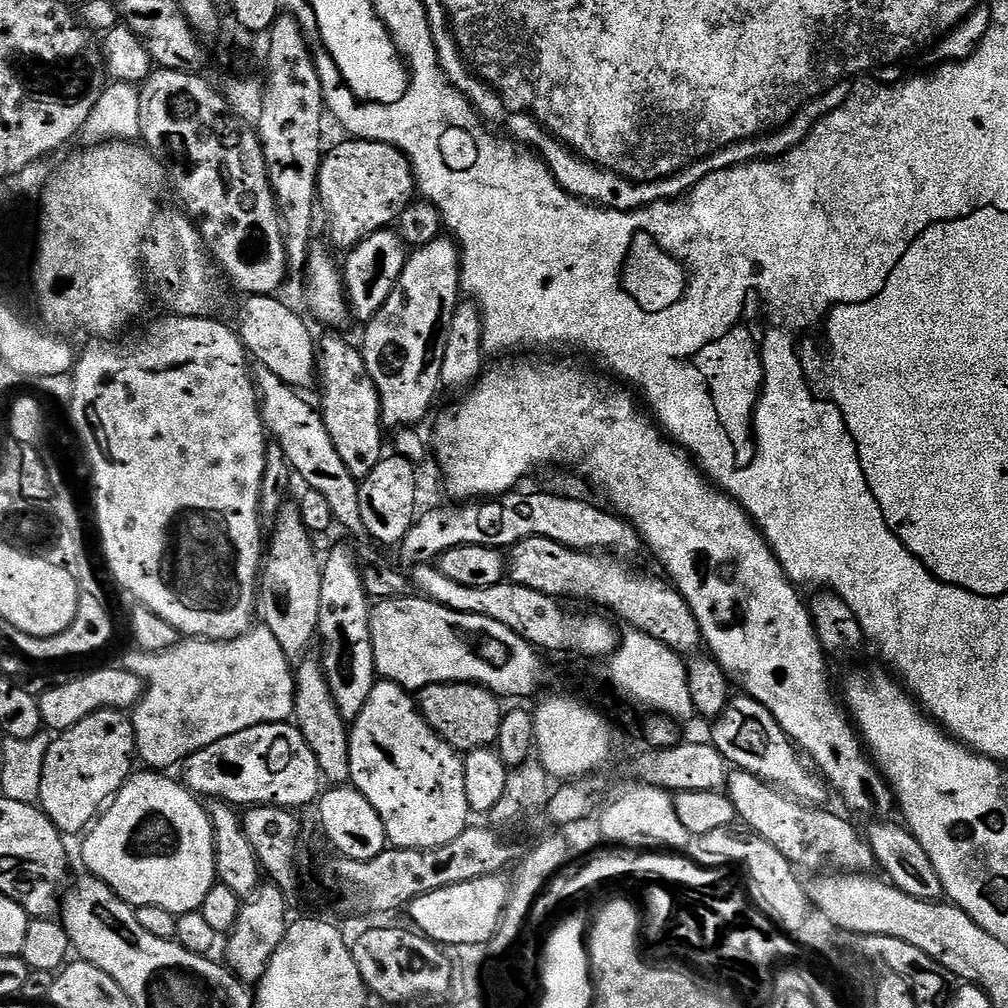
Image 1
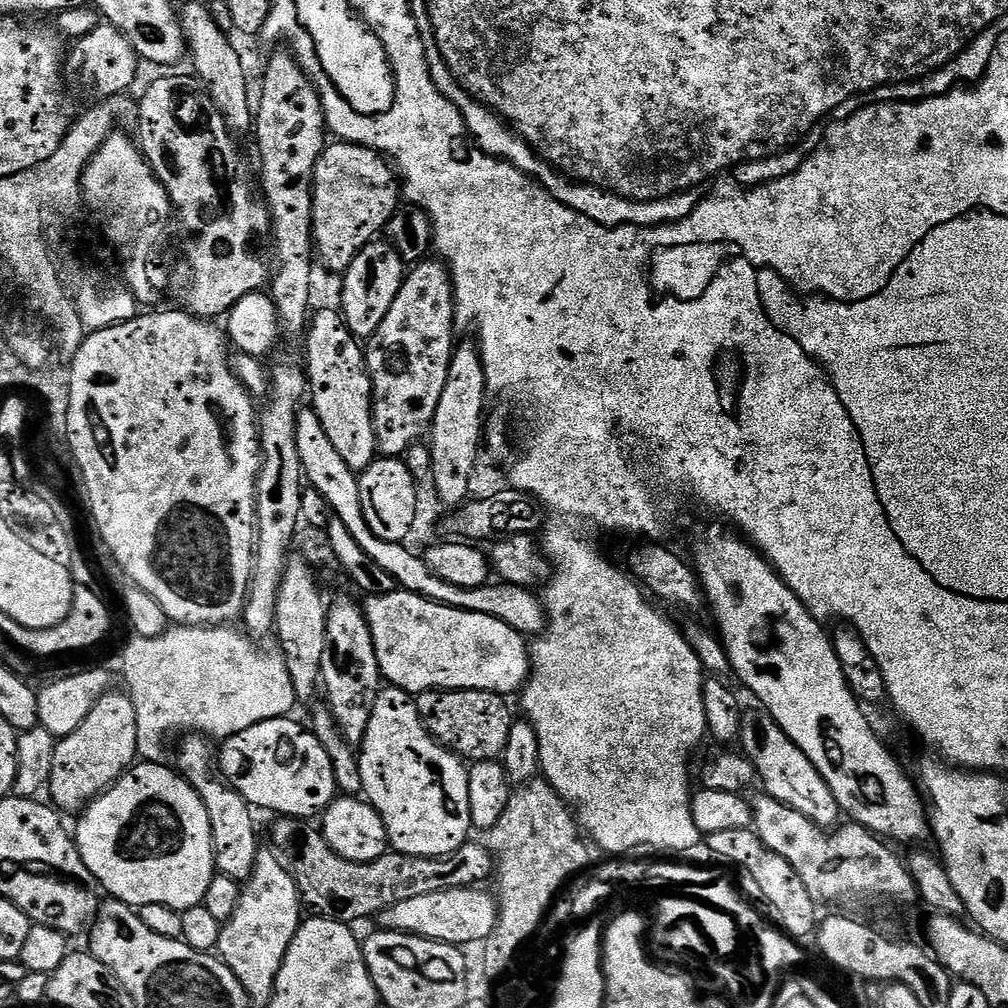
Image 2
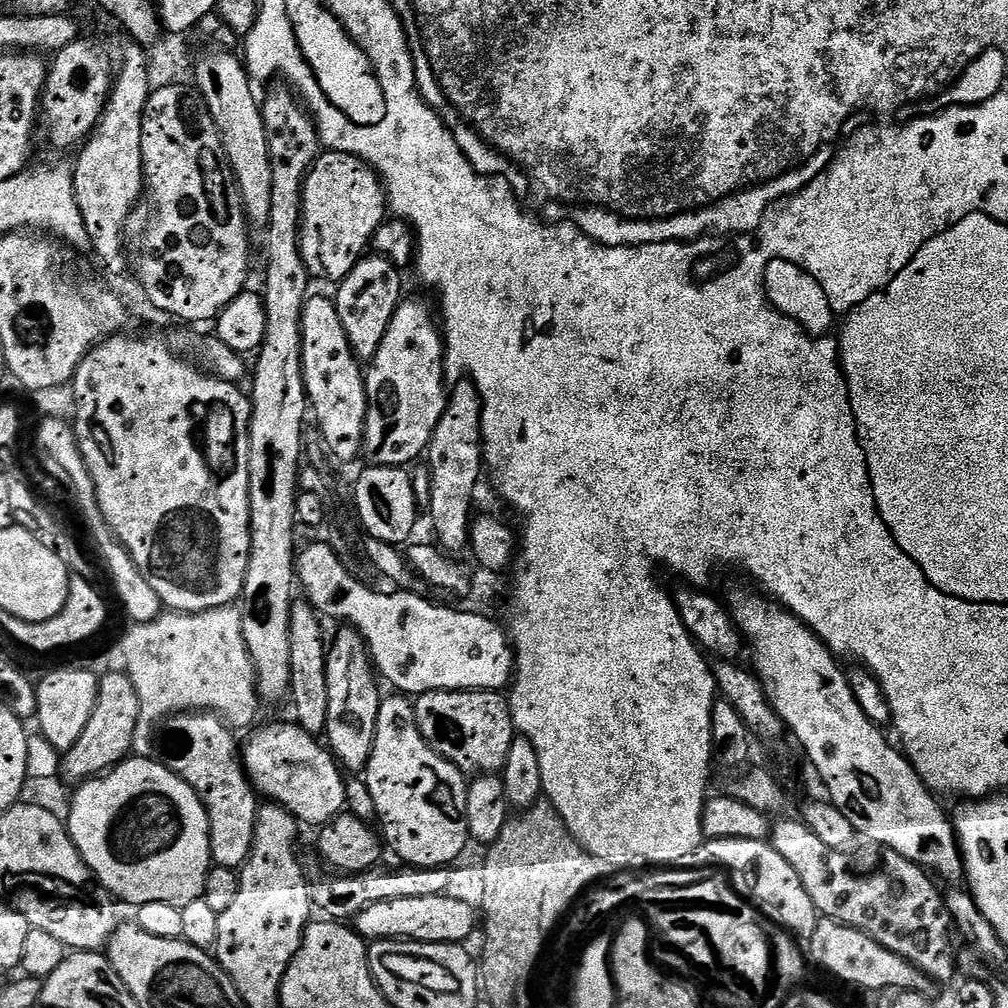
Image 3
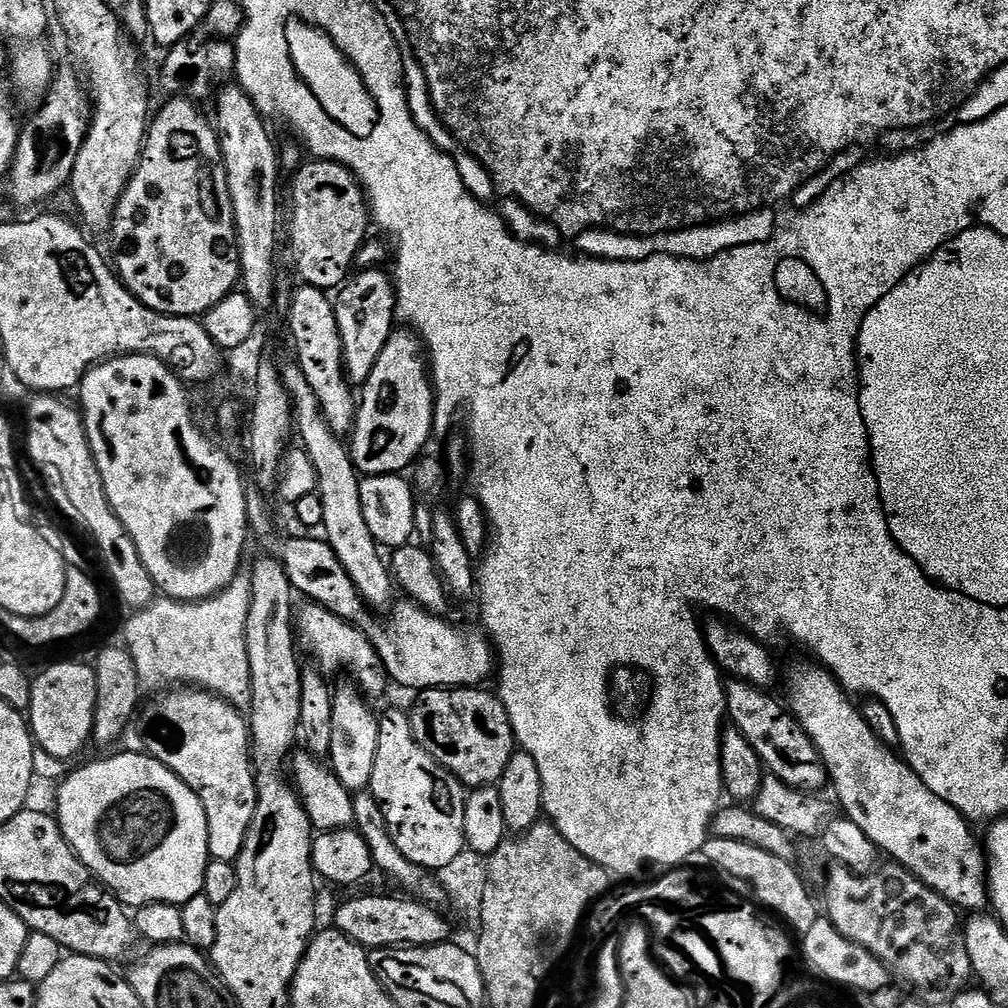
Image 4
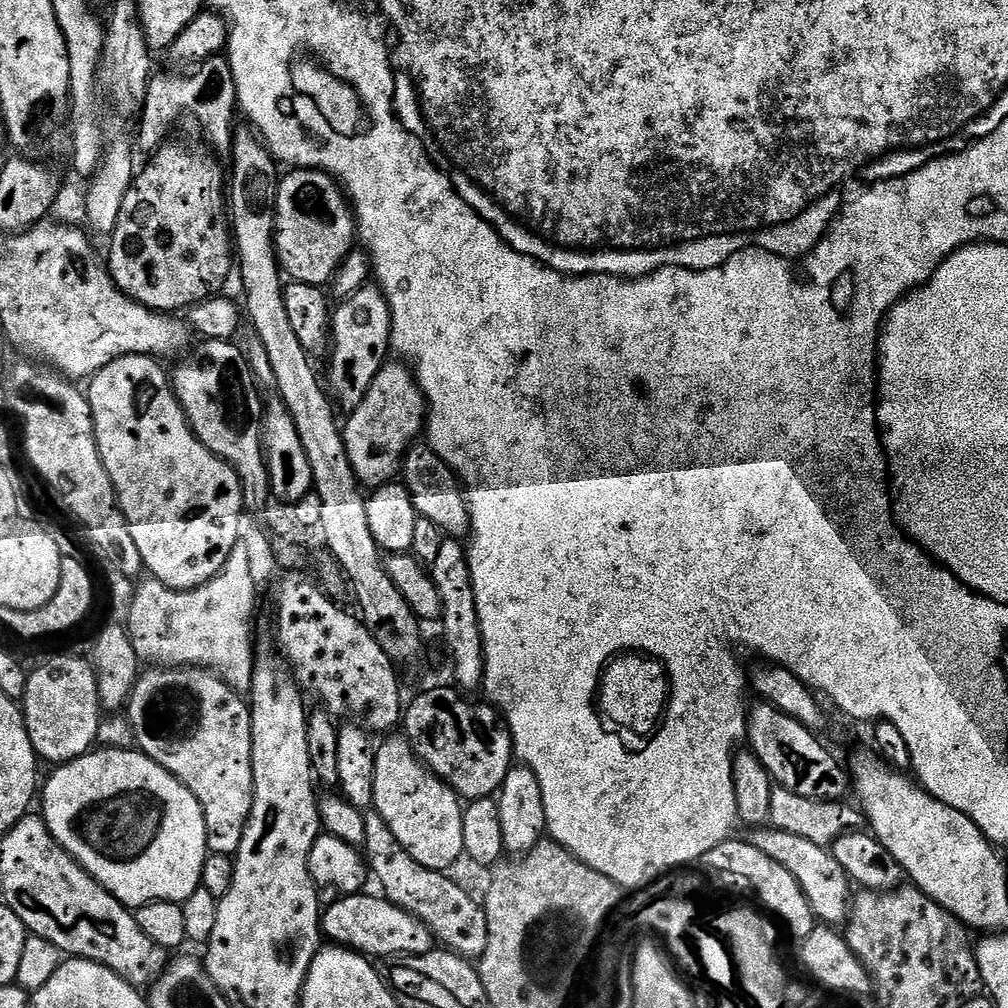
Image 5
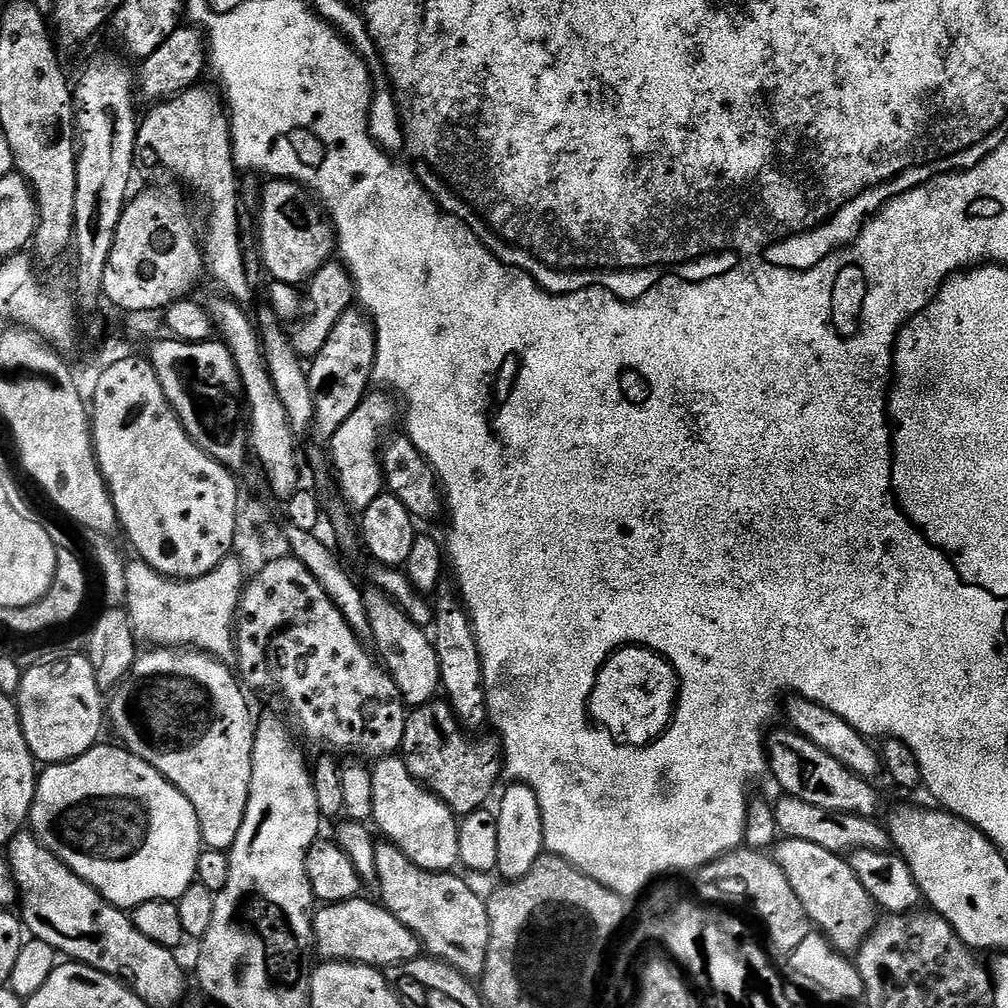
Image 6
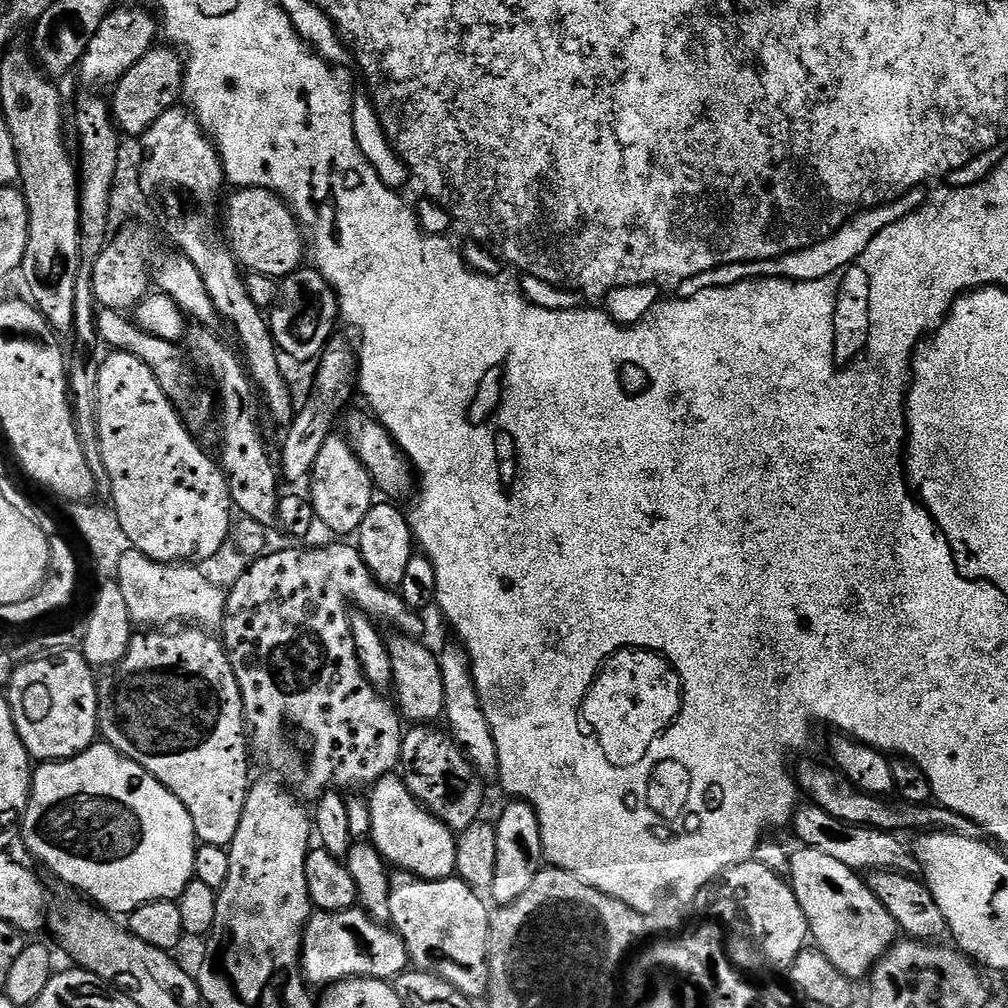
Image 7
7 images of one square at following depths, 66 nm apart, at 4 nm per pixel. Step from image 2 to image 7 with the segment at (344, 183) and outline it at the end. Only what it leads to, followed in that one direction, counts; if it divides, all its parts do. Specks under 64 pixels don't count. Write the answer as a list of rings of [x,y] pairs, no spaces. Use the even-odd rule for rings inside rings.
[[[236,188],[233,196],[226,200],[226,215],[222,224],[227,239],[237,260],[248,272],[257,272],[263,276],[283,278],[296,272],[306,260],[306,236],[287,202],[269,188]]]

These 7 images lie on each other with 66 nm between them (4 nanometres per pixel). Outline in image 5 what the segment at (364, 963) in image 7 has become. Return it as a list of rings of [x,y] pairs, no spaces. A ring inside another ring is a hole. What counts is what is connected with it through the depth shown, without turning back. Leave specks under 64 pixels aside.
[[[383,895],[340,896],[332,905],[322,912],[322,932],[328,936],[333,945],[351,948],[361,956],[377,958],[376,956],[421,956],[433,951],[434,937],[432,931],[416,916],[411,916],[406,910],[394,906],[384,899]]]

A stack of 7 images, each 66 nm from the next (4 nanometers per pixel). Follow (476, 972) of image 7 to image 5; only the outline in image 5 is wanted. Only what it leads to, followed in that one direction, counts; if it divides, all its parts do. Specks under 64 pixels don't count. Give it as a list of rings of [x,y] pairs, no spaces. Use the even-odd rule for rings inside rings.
[[[368,810],[364,815],[364,843],[362,855],[368,871],[380,883],[379,891],[384,899],[416,916],[432,931],[435,943],[447,951],[465,958],[478,958],[486,950],[488,927],[484,905],[476,900],[456,880],[451,880],[444,872],[435,872],[433,868],[422,866],[390,834],[390,826],[375,810]]]

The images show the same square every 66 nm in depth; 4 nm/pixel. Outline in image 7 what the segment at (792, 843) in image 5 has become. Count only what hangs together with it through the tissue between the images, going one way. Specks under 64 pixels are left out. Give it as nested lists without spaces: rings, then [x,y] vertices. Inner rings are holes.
[[[800,846],[797,849],[797,852],[789,855],[790,874],[787,879],[794,890],[794,898],[798,898],[798,906],[802,906],[802,914],[806,914],[811,943],[843,976],[853,982],[863,981],[880,961],[884,951],[897,939],[898,929],[894,918],[890,918],[886,906],[874,898],[857,869],[838,862],[838,858],[830,858],[830,854],[822,854],[822,850],[817,848]]]

